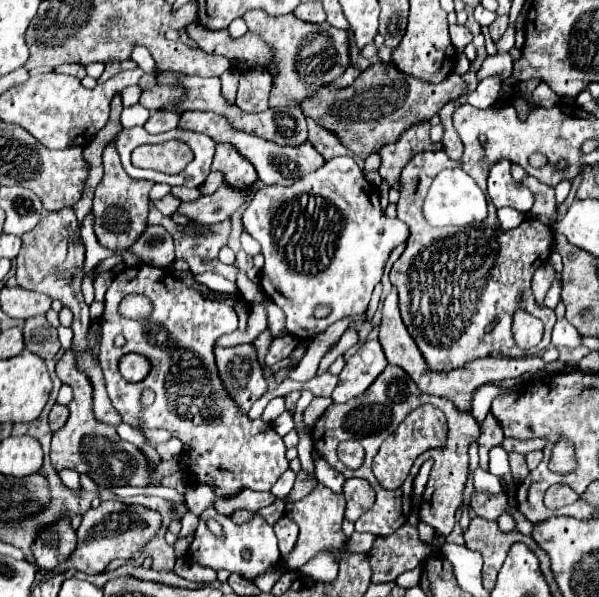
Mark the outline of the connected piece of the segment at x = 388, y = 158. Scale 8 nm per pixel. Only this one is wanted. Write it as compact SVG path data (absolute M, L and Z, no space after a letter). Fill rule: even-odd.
M430 122L414 124L410 126L410 130L404 130L398 142L388 144L380 150L380 158L382 158L380 176L384 182L388 182L390 188L400 180L402 168L412 160L414 154L424 152L424 150L440 150L438 144L430 142L428 130L430 130Z

